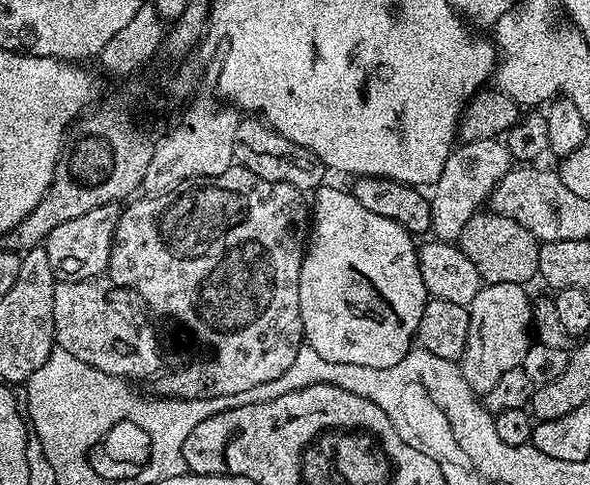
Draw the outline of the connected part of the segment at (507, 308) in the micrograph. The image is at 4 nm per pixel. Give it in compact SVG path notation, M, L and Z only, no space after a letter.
M486 284L480 292L476 292L476 300L472 300L469 306L470 319L468 320L468 340L460 359L462 375L468 380L468 388L472 388L475 395L485 396L496 388L496 383L504 372L512 372L521 367L524 360L524 352L532 345L532 323L534 311L532 298L526 295L527 287L516 284Z

